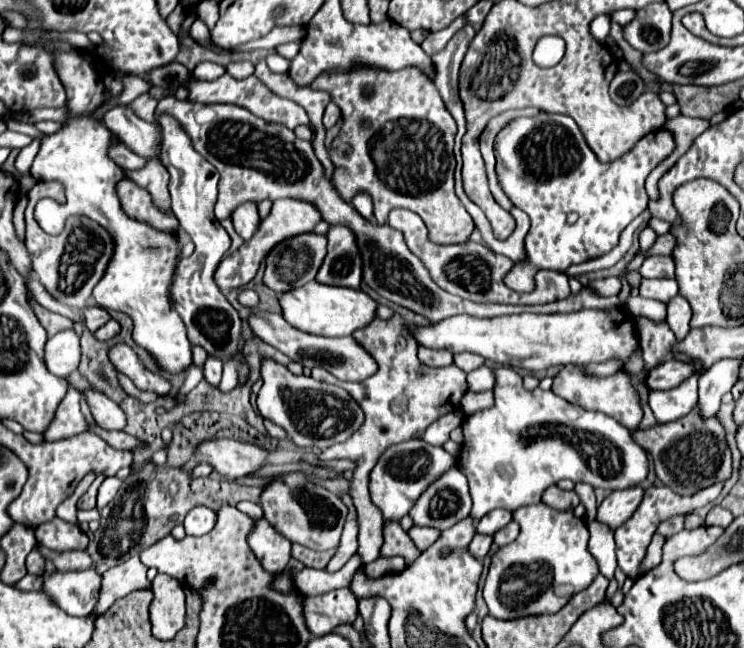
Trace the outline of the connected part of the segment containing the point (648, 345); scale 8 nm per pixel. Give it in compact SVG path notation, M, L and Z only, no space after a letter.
M645 315L637 317L637 329L639 329L639 343L643 349L643 359L645 359L643 371L649 371L653 365L659 365L669 357L669 349L677 339L669 329L667 321L653 321Z

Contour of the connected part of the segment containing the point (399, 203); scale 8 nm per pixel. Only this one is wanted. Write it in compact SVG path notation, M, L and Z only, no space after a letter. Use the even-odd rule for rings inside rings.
M355 67L347 73L333 69L331 73L321 73L311 83L311 89L327 91L343 115L341 131L329 149L335 165L333 185L343 199L353 199L365 191L373 197L379 225L387 221L391 209L405 207L421 215L431 241L445 245L469 239L475 223L455 195L453 181L453 137L457 125L441 101L435 83L421 69L385 71L377 67ZM365 85L375 89L371 99L363 97ZM365 119L371 121L369 129L361 127Z

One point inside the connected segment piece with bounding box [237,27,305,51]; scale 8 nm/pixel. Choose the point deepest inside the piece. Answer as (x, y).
(279, 35)

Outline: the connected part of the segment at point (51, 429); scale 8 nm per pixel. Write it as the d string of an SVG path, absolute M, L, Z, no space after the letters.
M75 387L67 389L65 399L59 403L49 427L43 431L43 437L49 441L65 439L79 435L81 431L87 431L87 421L79 411L79 393Z

